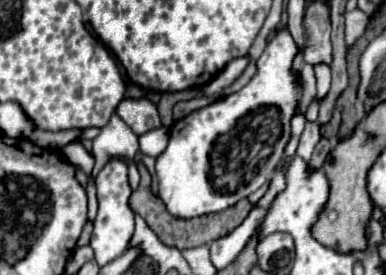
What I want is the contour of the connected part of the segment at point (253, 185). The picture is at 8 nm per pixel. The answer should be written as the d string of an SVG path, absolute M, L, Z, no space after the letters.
M277 29L277 35L267 43L265 51L257 59L255 77L241 91L225 99L217 99L213 105L193 111L185 119L173 123L169 145L157 157L155 165L159 177L159 197L173 217L193 219L209 213L219 213L257 191L271 177L283 159L285 145L291 139L291 119L299 111L303 85L301 77L293 71L293 59L299 51L301 49L297 47L289 29Z

